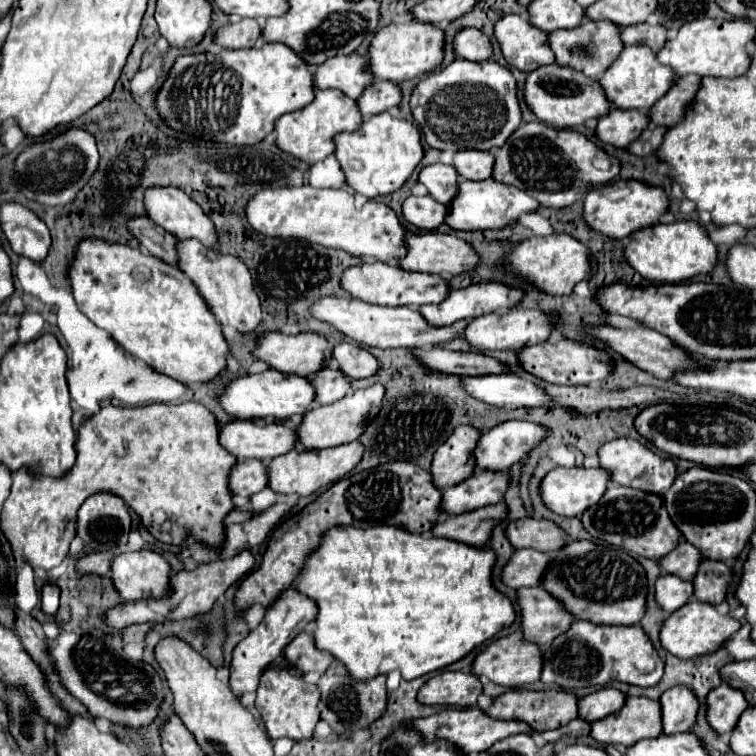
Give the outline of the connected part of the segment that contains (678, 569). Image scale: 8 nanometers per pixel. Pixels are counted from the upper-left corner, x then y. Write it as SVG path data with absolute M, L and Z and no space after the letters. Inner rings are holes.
M680 542L676 550L672 550L668 556L662 556L658 560L658 566L664 574L674 574L680 576L682 580L692 580L700 560L702 560L700 550L696 550L688 542Z

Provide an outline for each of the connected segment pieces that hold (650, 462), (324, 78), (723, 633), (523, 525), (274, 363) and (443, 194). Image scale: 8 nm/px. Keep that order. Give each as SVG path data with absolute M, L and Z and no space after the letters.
M618 438L618 440L606 442L598 450L598 460L600 460L600 468L610 472L610 482L636 488L640 492L652 492L652 494L662 496L676 478L676 466L670 458L662 458L650 448L646 448L644 444L630 440L630 438Z
M360 54L334 56L320 64L314 72L314 88L336 88L354 100L370 82L372 74L368 70L368 58Z
M690 600L688 604L678 608L664 620L664 624L660 628L660 644L670 654L688 660L688 658L696 658L706 652L718 650L738 628L740 628L740 622L734 620L730 614L716 612L716 608L712 604Z
M520 518L506 526L506 538L514 548L534 548L538 552L556 552L564 546L564 530L550 520Z
M264 332L262 336L256 338L256 348L252 350L252 356L256 360L262 360L268 364L268 368L274 368L278 372L284 374L296 374L296 376L312 376L316 374L320 368L326 366L330 348L326 344L326 338L320 334L282 334L282 332Z
M430 164L418 174L418 182L428 188L428 194L440 204L448 206L458 192L458 172L452 166Z

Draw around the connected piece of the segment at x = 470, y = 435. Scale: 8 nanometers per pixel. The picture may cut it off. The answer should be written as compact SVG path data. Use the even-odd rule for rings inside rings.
M460 426L456 432L436 450L432 460L432 484L438 490L446 490L462 482L474 472L474 448L480 438L480 430L472 426Z

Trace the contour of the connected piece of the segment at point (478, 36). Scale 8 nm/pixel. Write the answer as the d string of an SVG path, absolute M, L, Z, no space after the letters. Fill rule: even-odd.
M476 28L460 30L454 36L452 46L454 46L454 54L464 58L464 60L482 62L482 60L490 60L490 56L492 56L490 40Z

